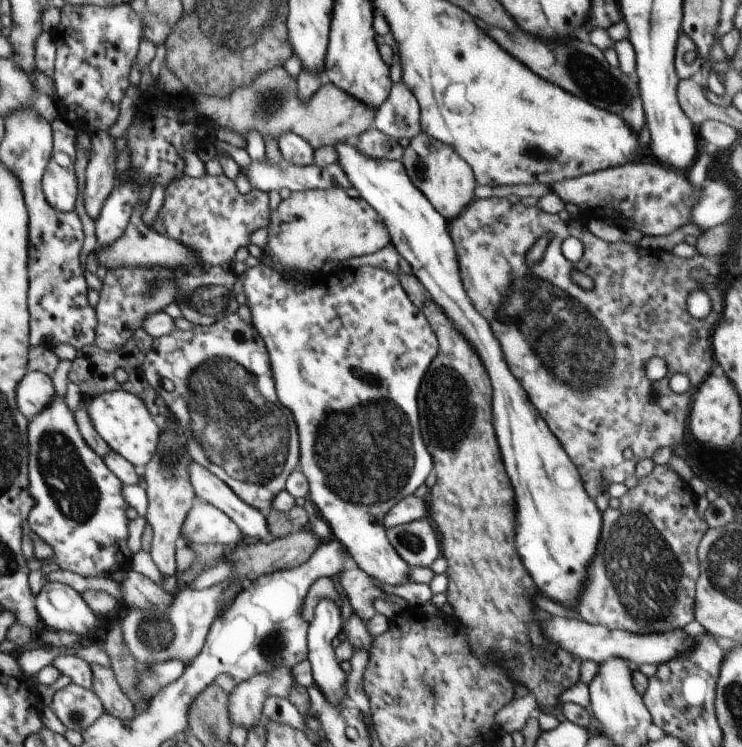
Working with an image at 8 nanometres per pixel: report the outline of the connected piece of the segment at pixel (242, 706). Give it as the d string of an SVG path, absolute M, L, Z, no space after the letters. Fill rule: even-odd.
M279 665L268 673L259 673L249 680L238 683L232 693L229 694L229 718L234 726L243 726L246 730L252 729L257 723L265 719L262 713L264 702L270 696L282 699L293 699L295 678L290 669L285 665Z

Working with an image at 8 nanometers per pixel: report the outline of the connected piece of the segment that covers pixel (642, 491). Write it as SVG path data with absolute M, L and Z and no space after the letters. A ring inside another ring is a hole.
M670 464L655 465L650 476L643 477L635 488L630 488L620 498L620 507L608 508L601 514L603 526L598 549L589 567L589 576L581 598L578 613L586 622L606 626L609 630L622 630L633 634L662 635L684 629L695 620L694 600L701 570L697 549L708 524L698 516L698 497L688 481L683 480Z

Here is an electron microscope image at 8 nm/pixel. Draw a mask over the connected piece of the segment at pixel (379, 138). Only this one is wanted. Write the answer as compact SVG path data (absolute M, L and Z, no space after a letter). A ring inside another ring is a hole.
M373 127L358 136L354 142L358 151L366 157L392 161L401 161L403 158L404 149L400 146L399 140L387 136Z

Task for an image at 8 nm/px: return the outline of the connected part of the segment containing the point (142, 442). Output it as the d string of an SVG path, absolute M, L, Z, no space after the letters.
M124 390L109 391L86 399L87 412L92 425L108 447L128 460L135 468L143 469L153 459L156 446L160 446L161 435L158 424L152 420L145 402L134 393Z

